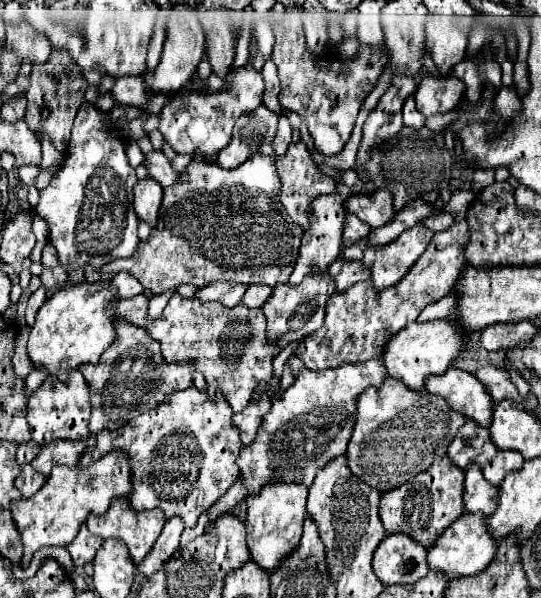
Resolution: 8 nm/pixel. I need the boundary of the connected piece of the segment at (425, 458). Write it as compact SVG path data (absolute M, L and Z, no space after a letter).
M385 378L381 388L367 388L357 398L357 416L347 446L349 470L379 492L397 488L427 470L435 456L445 456L465 416L451 410L441 396L409 390L401 380Z

